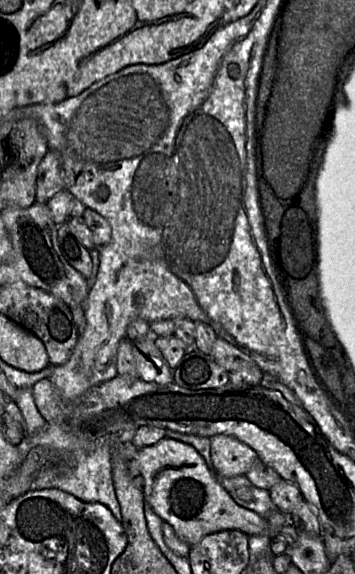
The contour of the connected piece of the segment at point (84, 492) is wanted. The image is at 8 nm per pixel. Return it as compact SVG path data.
M47 423L35 434L28 434L16 446L24 460L21 475L31 476L30 490L56 488L72 494L84 502L101 503L122 522L122 511L115 493L112 476L111 438L90 438L66 431L58 425Z

